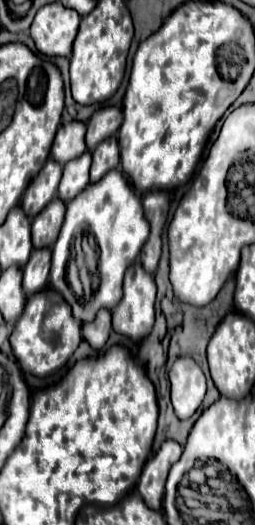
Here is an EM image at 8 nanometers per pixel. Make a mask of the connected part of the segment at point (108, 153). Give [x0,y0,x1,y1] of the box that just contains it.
[91,136,119,182]

